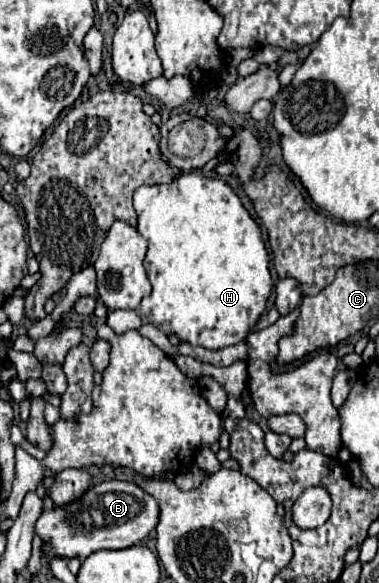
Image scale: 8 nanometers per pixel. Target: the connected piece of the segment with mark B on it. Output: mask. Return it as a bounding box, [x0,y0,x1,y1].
[34,479,158,559]

